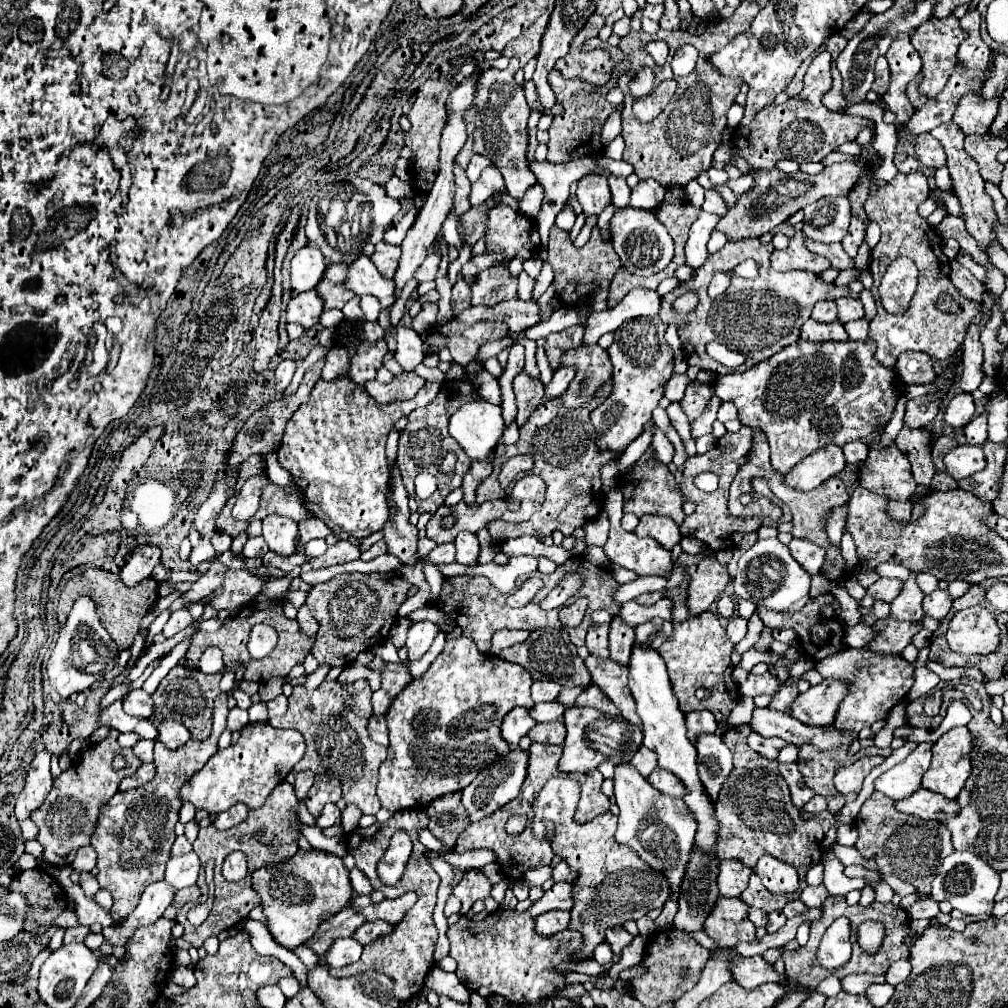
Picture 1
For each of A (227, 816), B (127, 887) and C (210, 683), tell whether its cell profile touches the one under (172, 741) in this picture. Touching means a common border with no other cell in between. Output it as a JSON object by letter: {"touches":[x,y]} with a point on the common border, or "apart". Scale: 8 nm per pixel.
{"A":"apart","B":{"touches":[170,747]},"C":{"touches":[180,722]}}

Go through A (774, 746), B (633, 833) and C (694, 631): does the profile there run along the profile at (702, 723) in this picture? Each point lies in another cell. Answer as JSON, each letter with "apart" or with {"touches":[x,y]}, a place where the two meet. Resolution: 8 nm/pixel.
{"A":"apart","B":"apart","C":{"touches":[704,709]}}

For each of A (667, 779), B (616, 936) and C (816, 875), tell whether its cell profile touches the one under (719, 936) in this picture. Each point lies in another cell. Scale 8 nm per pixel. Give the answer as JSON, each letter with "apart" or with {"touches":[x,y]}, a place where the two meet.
{"A":"apart","B":"apart","C":"apart"}

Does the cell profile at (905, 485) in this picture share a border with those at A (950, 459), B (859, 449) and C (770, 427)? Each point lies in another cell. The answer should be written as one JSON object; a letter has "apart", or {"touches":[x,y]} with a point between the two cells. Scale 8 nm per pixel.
{"A":"apart","B":{"touches":[867,457]},"C":{"touches":[874,440]}}

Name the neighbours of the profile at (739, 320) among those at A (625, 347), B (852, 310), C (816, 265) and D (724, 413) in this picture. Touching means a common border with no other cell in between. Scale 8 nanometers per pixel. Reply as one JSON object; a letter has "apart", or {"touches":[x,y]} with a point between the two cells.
{"A":{"touches":[662,320]},"B":{"touches":[847,296]},"C":{"touches":[790,269]},"D":"apart"}

